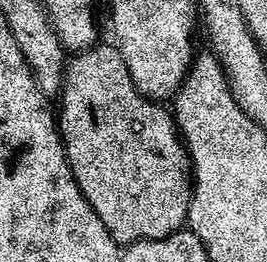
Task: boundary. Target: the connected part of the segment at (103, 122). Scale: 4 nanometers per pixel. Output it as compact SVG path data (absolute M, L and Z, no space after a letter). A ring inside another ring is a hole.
M95 44L89 46L86 50L77 51L66 64L66 75L62 81L62 93L56 102L58 133L62 135L62 146L66 150L66 159L72 168L72 176L76 180L80 192L84 192L84 200L88 200L88 204L92 204L96 216L100 216L100 220L104 220L104 228L108 228L108 232L114 242L129 244L136 241L164 238L169 234L182 230L187 225L186 213L190 207L190 195L192 193L192 163L190 155L186 153L186 144L183 142L181 134L178 133L178 125L174 123L173 113L165 105L143 97L140 91L137 90L132 76L129 75L128 65L124 62L124 56L121 55L117 45L102 45Z

